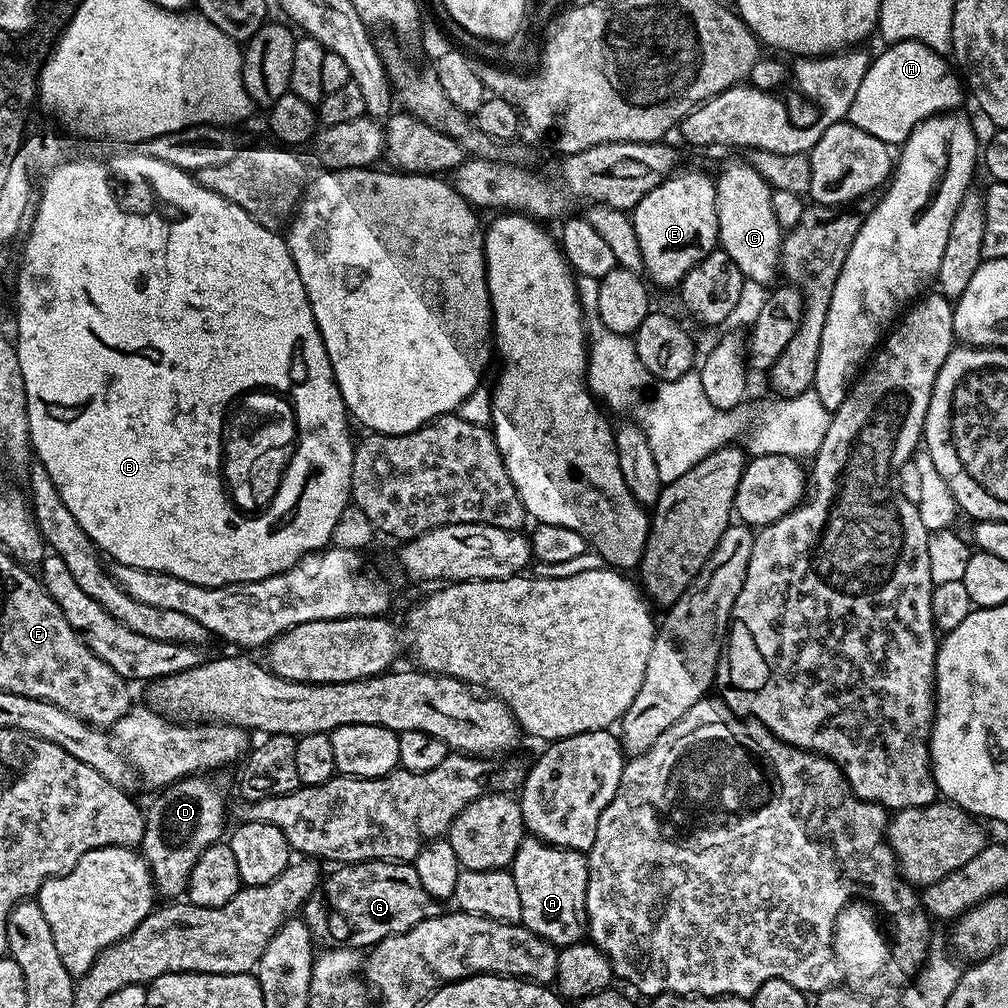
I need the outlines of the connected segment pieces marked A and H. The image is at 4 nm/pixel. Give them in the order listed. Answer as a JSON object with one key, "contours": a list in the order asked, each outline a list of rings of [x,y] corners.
{"contours":[[[[528,834],[518,846],[518,854],[514,854],[510,871],[518,885],[518,898],[522,901],[520,923],[525,928],[557,946],[579,944],[585,939],[586,932],[582,927],[588,885],[588,858],[585,853],[556,848]]],[[[903,40],[883,50],[869,63],[846,120],[880,141],[896,146],[926,118],[959,109],[966,94],[959,75],[946,64],[947,59],[924,43]]]]}

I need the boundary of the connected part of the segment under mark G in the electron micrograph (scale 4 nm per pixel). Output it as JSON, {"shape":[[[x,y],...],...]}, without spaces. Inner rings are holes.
{"shape":[[[364,860],[360,864],[346,864],[337,867],[337,872],[332,872],[323,877],[322,883],[313,892],[311,898],[304,903],[302,909],[302,919],[308,924],[308,929],[312,931],[313,937],[317,941],[325,940],[323,943],[328,946],[347,946],[357,950],[371,949],[373,944],[382,942],[386,938],[390,938],[394,934],[402,934],[406,930],[410,930],[414,926],[418,926],[418,922],[422,922],[426,918],[434,915],[434,901],[430,894],[426,894],[426,886],[422,886],[422,878],[418,878],[418,870],[415,863],[401,862],[398,860]]]}

